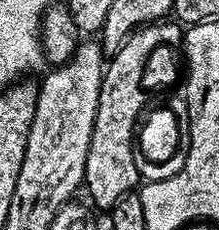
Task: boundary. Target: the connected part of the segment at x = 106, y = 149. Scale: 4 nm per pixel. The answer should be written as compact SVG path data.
M177 21L150 22L139 30L133 30L125 44L109 55L105 63L100 84L100 100L96 108L96 124L92 128L92 144L88 144L84 183L84 190L90 193L89 201L95 207L98 205L102 212L109 212L123 196L139 185L140 175L134 159L136 127L144 113L148 97L142 77L146 74L146 65L159 53L161 46L174 46L177 42L179 45L183 38L183 27Z

